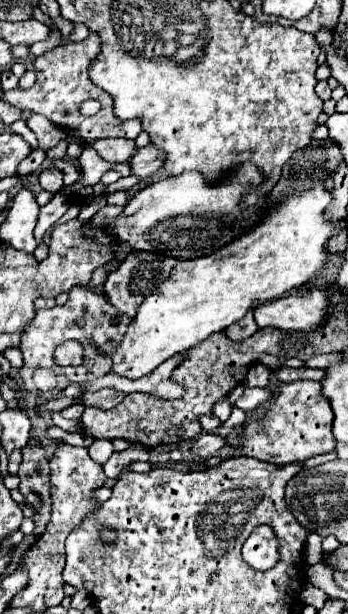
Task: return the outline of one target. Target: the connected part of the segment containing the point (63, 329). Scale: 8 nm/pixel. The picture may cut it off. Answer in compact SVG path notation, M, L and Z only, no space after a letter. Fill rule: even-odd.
M75 286L75 290L69 292L69 300L65 306L55 306L51 310L37 310L35 318L31 322L27 322L27 326L23 328L23 336L21 336L21 344L19 344L19 350L23 352L23 366L21 366L19 374L21 374L27 390L35 392L37 396L41 396L45 400L51 400L73 382L85 382L85 380L95 380L99 376L105 376L111 370L111 354L113 354L115 346L121 342L129 322L131 320L125 314L119 314L119 310L115 310L115 306L111 306L109 300L105 300L101 294L83 290L79 286ZM65 340L77 340L85 348L85 362L81 366L63 368L63 366L55 364L53 350ZM35 368L55 370L57 380L59 380L57 388L47 394L37 390L31 380Z

